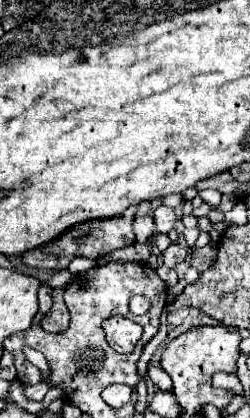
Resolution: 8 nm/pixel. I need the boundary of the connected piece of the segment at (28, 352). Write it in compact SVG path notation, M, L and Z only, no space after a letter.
M23 348L23 354L25 354L25 358L27 358L31 364L35 364L35 366L43 372L45 378L49 376L49 366L47 366L47 360L43 358L41 352L37 352L37 350L33 350L33 348Z

